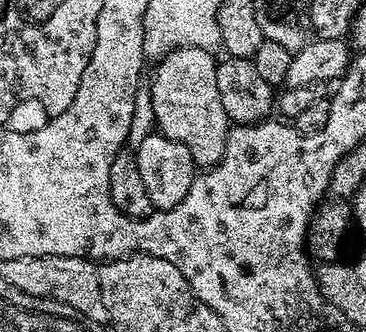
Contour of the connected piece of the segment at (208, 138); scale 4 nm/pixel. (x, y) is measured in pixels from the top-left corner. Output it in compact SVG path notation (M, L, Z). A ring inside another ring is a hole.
M175 48L159 57L156 69L152 72L152 109L156 119L155 127L159 135L174 138L174 142L182 142L186 150L190 150L190 158L194 158L197 169L207 170L220 161L226 150L226 138L230 121L226 110L222 110L222 98L218 95L218 78L216 77L217 57L206 48Z

